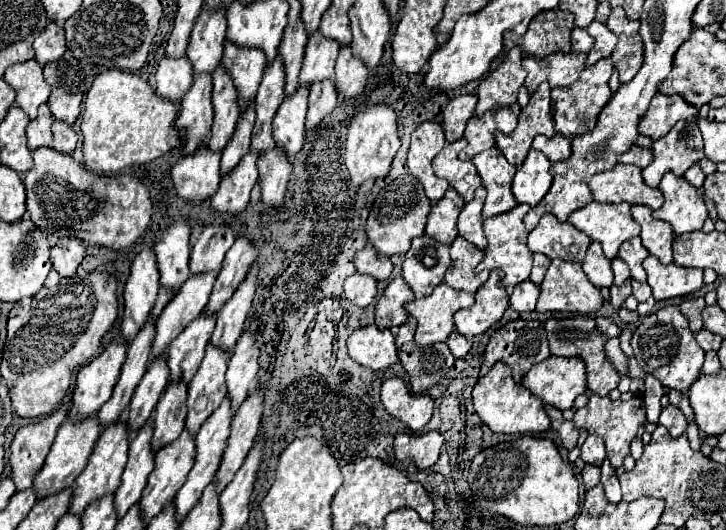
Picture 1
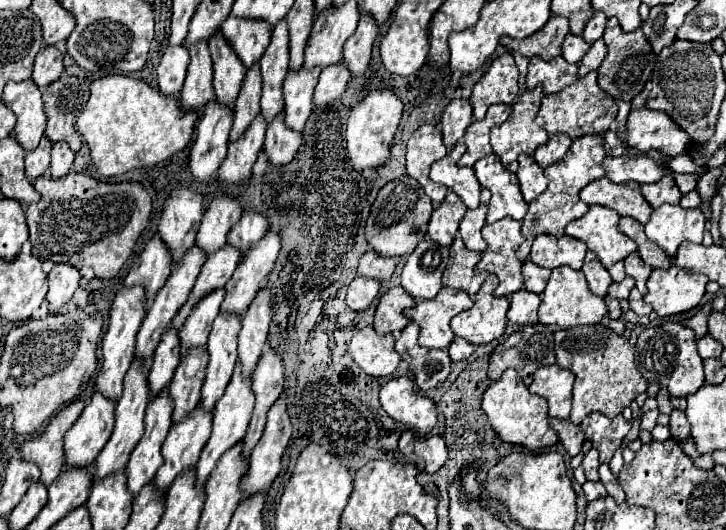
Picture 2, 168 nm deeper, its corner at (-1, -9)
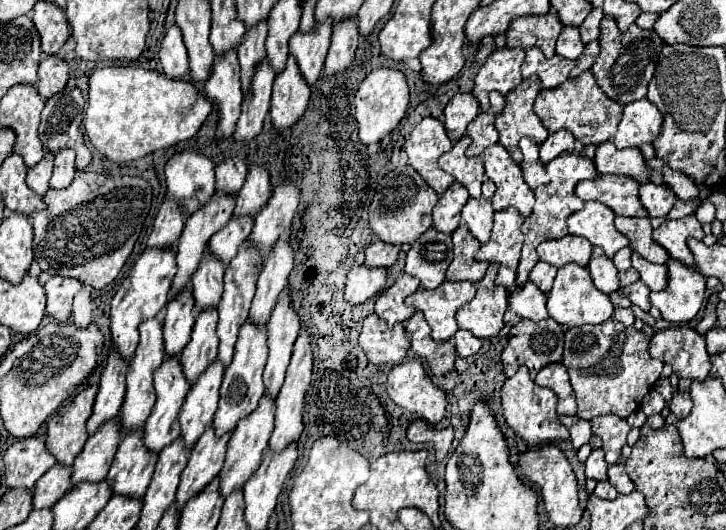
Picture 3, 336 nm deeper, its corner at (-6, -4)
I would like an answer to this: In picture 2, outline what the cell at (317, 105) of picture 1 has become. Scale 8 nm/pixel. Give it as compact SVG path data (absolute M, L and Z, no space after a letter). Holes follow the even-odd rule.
M342 61L336 65L324 67L314 91L314 105L328 105L334 99L342 97L348 79L350 79L350 71Z

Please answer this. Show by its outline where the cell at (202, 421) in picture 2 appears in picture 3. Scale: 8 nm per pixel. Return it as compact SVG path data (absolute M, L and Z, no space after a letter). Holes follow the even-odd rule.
M215 360L187 392L185 404L179 412L179 424L181 424L181 440L189 450L195 446L205 428L213 424L223 372L225 372L223 364Z

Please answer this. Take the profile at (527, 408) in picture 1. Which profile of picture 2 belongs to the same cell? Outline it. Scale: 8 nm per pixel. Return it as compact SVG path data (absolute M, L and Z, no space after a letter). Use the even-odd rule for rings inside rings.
M514 369L504 371L504 375L486 389L484 399L482 399L482 409L486 411L492 429L506 443L516 443L530 451L538 451L538 449L550 447L558 441L556 431L548 425L546 399L532 395Z

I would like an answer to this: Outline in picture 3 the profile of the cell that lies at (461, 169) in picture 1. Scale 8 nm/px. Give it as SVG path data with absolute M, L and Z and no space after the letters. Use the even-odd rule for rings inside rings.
M463 136L449 152L445 152L439 158L439 166L447 174L451 174L459 184L463 184L469 190L471 198L481 198L481 184L485 180L483 160L479 156L475 158L465 156L465 150L469 148L469 144L471 144L471 138Z

